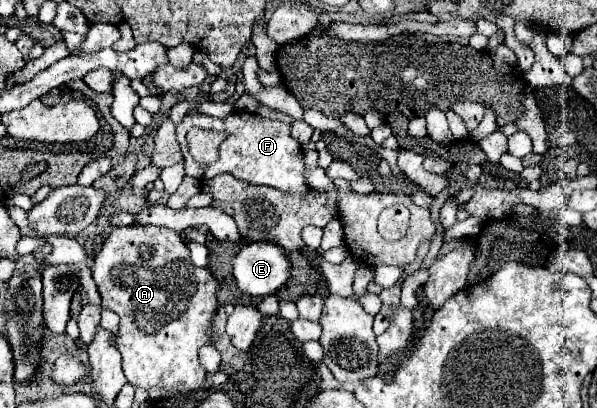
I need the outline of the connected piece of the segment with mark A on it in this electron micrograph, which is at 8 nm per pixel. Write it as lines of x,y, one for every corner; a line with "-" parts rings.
118,226
114,228
114,232
104,240
102,244
102,250
94,256
94,266
92,266
92,276
94,276
94,282
98,286
98,292
102,296
102,308
106,310
112,310
120,316
120,330
116,334
118,338
118,348
120,348
120,354
122,354
122,368
124,368
124,374
128,378
130,384
138,386
138,388
164,388
164,390
182,390
182,392
196,392
202,388
204,384
204,378
206,378
206,368
200,364
198,360
198,350
208,342
208,324
212,320
212,312
216,312
216,278
208,272
208,270
202,270
202,268
196,268
190,260
190,252
180,236
180,232
176,230
170,230
170,228
160,228
160,226

